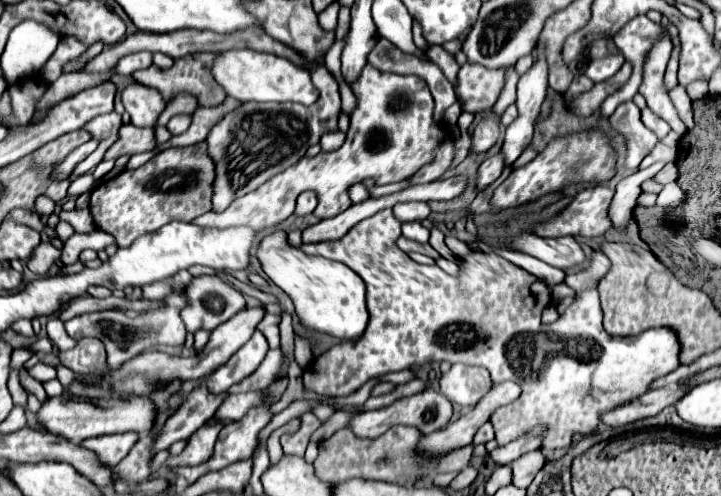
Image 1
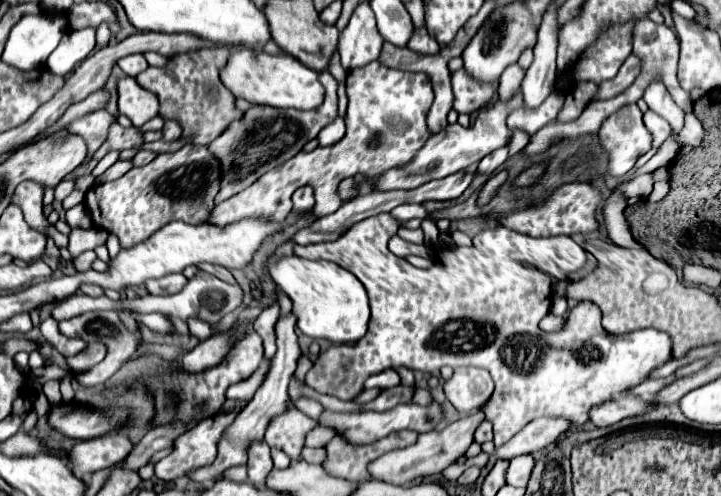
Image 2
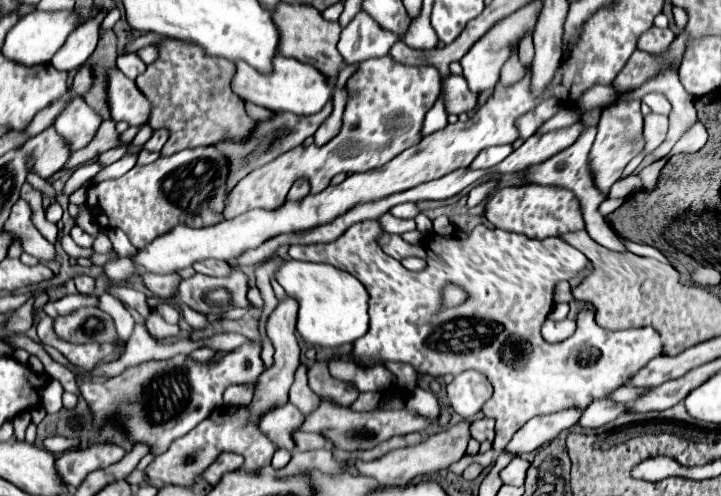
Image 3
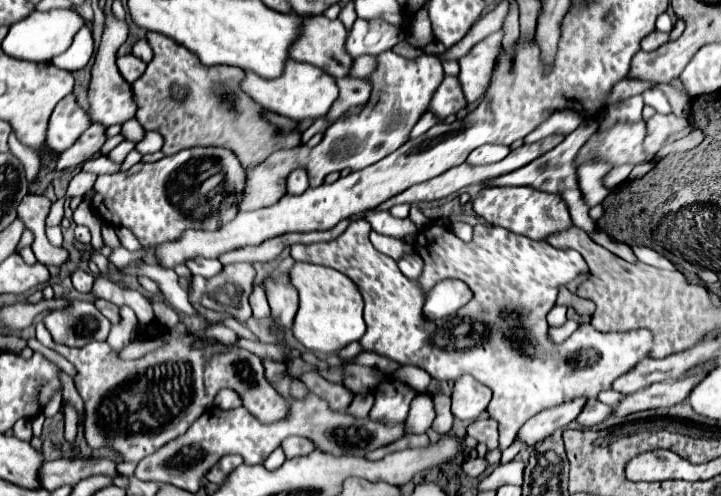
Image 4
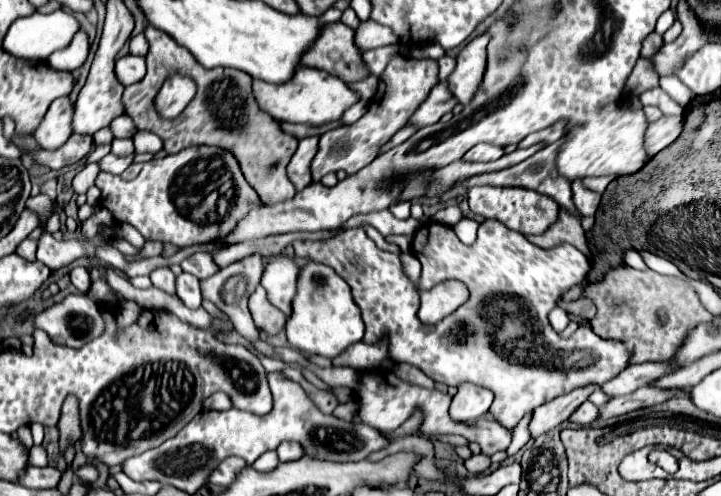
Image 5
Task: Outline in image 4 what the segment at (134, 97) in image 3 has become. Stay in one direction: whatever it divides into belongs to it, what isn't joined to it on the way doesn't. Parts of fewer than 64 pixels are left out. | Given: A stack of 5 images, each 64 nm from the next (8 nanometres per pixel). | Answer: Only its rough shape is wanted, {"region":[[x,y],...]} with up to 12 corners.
{"region":[[106,16],[88,92],[90,120],[106,126],[136,118],[132,86],[116,68],[128,36]]}

